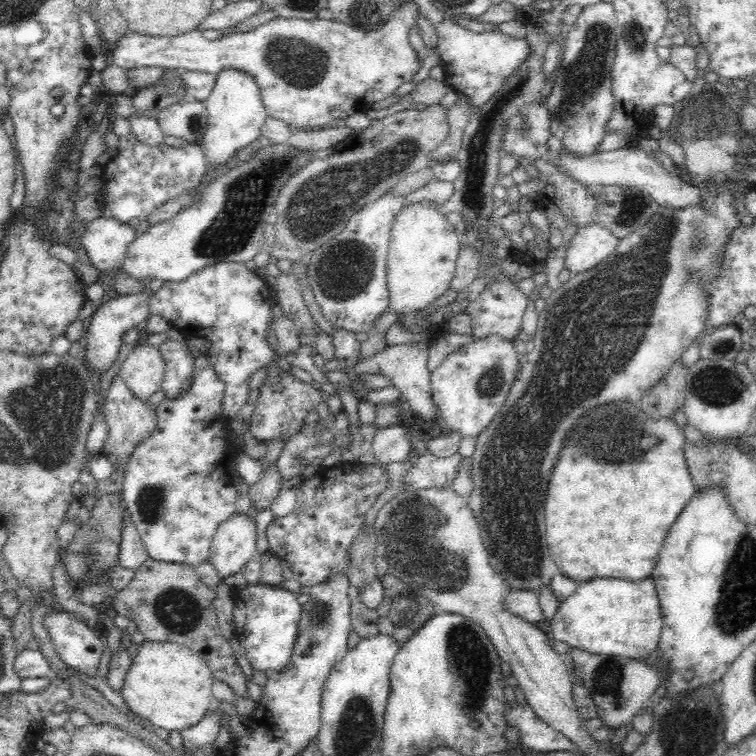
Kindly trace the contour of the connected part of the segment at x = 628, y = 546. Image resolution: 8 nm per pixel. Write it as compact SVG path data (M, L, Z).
M631 402L604 404L582 414L550 472L545 502L547 543L564 576L580 584L597 577L639 582L652 575L668 528L697 488L684 456L684 440L678 423L665 416L652 418Z

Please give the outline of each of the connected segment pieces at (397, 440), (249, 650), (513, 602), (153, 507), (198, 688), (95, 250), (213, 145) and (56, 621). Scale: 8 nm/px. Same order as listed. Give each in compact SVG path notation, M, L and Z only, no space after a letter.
M401 423L376 432L370 447L378 462L404 460L414 450L405 432L405 427Z
M265 583L247 585L242 591L234 591L235 638L241 642L254 670L265 673L281 671L291 659L302 618L297 596L280 586Z
M512 589L510 594L504 598L503 605L510 613L524 619L524 621L544 625L546 617L542 613L538 592L530 589Z
M208 367L198 371L184 394L164 399L155 406L157 418L154 432L142 440L126 460L120 493L151 560L196 567L208 560L214 533L222 520L236 512L250 514L252 499L249 484L236 472L237 451L232 450L228 442L230 419L224 416L221 409L224 392L225 382L214 370Z
M144 641L128 669L120 694L129 708L145 718L146 724L159 726L164 730L182 730L200 722L214 703L213 686L215 676L209 666L193 651L177 642Z
M96 218L79 236L80 245L98 275L106 276L121 265L136 231L129 224L110 218Z
M223 69L216 78L213 90L204 102L207 109L208 130L201 142L208 168L226 164L236 150L252 143L261 134L261 127L269 118L260 97L260 87L254 75L238 69Z
M52 611L43 619L43 626L68 666L86 676L97 676L104 640L92 629L92 623L67 611Z

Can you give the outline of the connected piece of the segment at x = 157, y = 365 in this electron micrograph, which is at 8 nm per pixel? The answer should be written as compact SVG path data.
M135 345L122 362L118 375L136 399L147 402L152 394L161 389L164 364L157 346Z

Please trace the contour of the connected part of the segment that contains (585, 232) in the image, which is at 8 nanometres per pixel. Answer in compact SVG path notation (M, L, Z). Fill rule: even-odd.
M600 222L578 227L566 251L565 267L570 270L570 275L584 272L610 256L616 250L619 240Z

